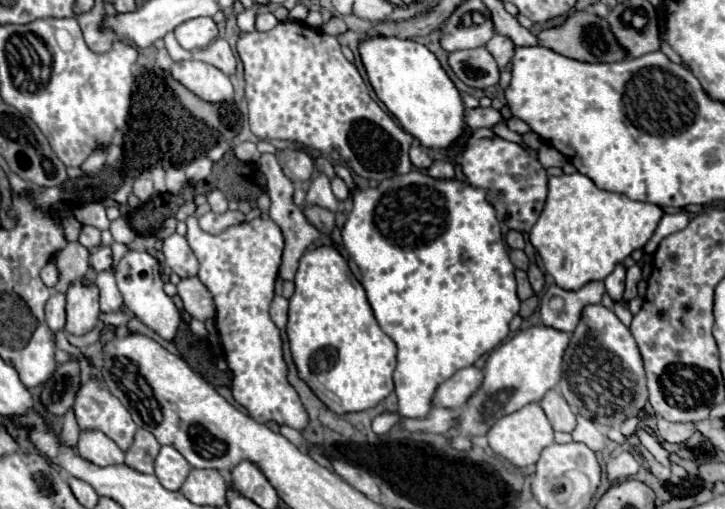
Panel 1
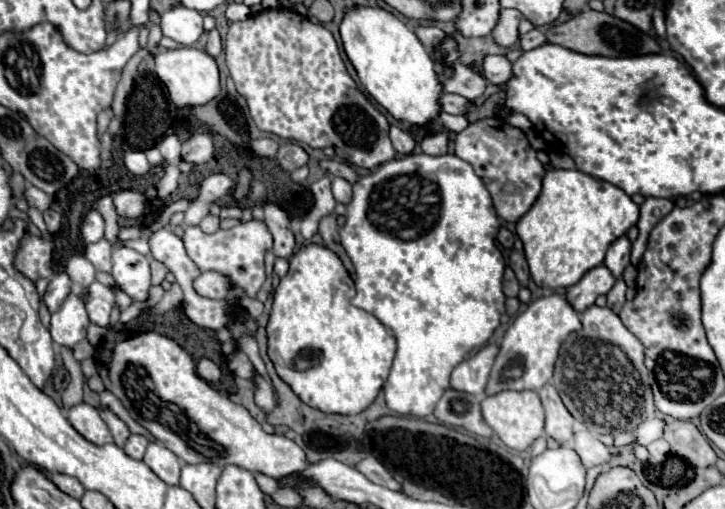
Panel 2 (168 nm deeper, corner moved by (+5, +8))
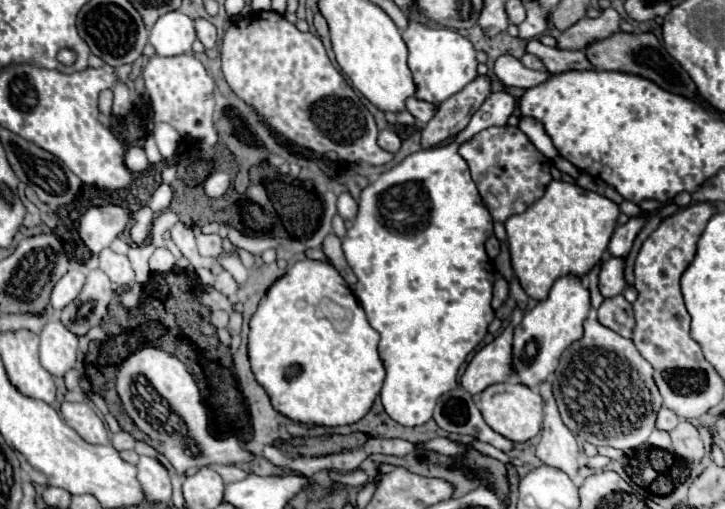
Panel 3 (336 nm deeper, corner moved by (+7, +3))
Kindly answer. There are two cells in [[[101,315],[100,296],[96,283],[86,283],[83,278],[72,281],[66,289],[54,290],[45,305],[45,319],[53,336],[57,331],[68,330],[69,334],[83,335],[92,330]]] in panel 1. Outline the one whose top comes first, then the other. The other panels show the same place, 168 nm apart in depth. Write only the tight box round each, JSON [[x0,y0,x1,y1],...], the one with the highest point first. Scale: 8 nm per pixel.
[[64,278,101,335],[45,290,67,336]]

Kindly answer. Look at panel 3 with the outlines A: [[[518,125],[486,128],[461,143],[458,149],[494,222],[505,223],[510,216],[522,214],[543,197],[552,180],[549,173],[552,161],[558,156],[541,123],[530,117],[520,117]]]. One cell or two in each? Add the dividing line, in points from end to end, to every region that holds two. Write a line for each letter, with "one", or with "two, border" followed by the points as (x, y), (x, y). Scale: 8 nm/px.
A: two, border (518, 126), (526, 137), (546, 157), (552, 160)

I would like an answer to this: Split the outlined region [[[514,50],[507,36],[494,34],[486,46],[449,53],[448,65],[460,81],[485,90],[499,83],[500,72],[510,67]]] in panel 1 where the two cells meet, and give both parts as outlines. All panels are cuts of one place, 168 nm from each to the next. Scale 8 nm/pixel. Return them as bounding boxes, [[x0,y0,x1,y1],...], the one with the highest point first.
[[486,34,514,71],[448,46,501,90]]

